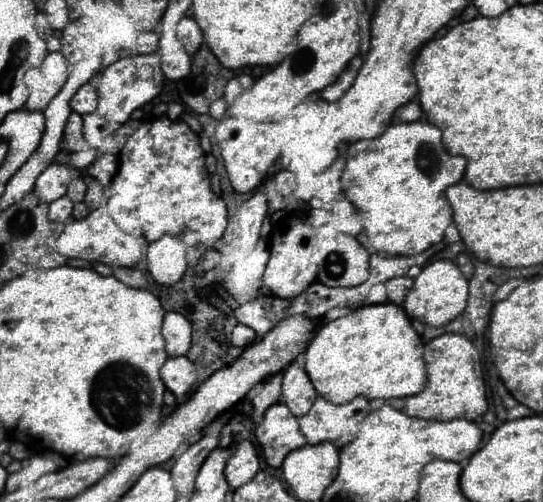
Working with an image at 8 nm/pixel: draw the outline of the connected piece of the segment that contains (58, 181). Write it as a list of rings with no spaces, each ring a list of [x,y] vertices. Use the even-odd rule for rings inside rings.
[[[54,162],[54,164],[50,164],[50,166],[38,176],[36,192],[38,192],[38,196],[40,196],[42,200],[46,200],[46,202],[58,200],[60,196],[66,194],[70,180],[72,180],[70,168],[68,168],[66,164]]]

